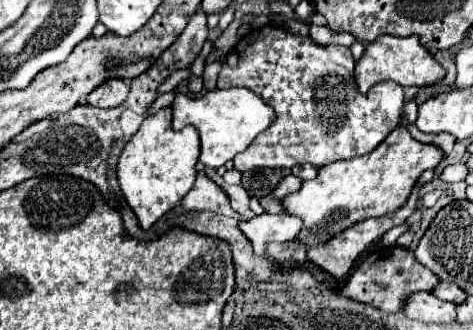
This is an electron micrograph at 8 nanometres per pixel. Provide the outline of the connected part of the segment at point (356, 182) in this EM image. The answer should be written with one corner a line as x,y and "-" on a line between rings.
398,125
370,155
334,161
320,167
312,181
302,181
298,191
282,199
284,211
302,219
302,231
298,233
298,239
292,239
292,245
310,249
330,241
330,237
364,219
398,211
406,203
422,171
436,169
442,159
444,155
438,147
418,143
410,137
404,125

